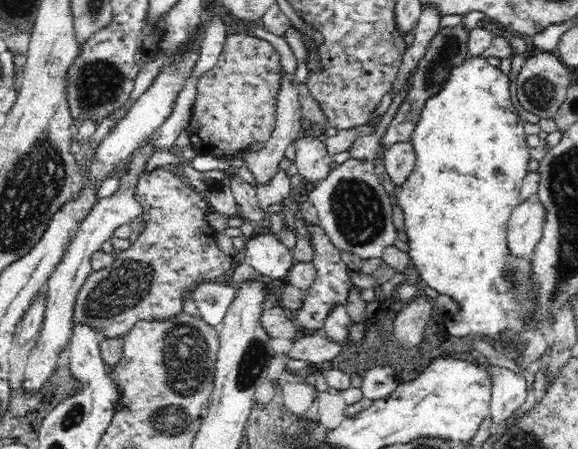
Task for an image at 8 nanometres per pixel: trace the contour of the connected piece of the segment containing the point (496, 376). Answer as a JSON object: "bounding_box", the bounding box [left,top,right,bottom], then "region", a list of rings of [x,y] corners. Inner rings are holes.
{"bounding_box":[490,365,526,424],"region":[[[492,365],[490,416],[494,424],[510,418],[526,400],[526,380],[509,368]]]}

